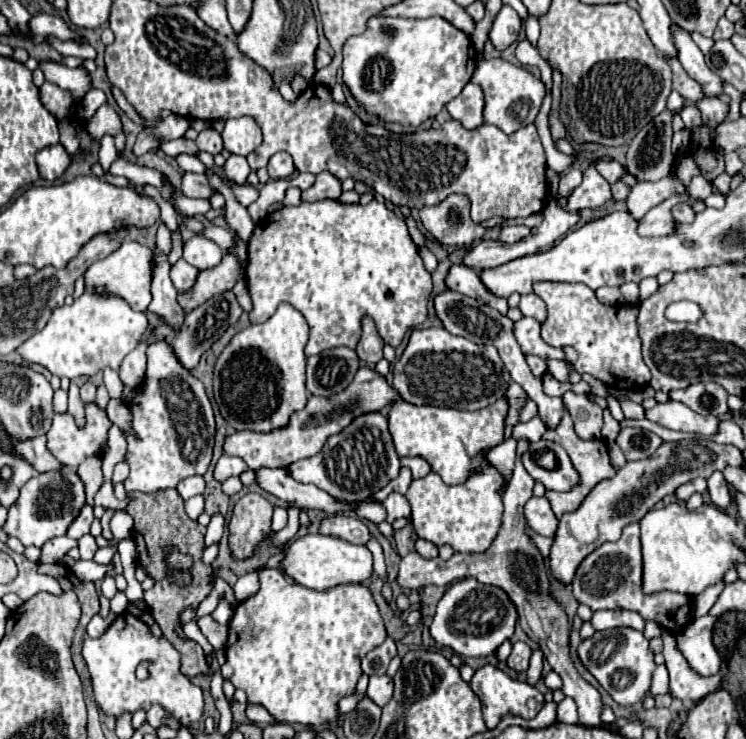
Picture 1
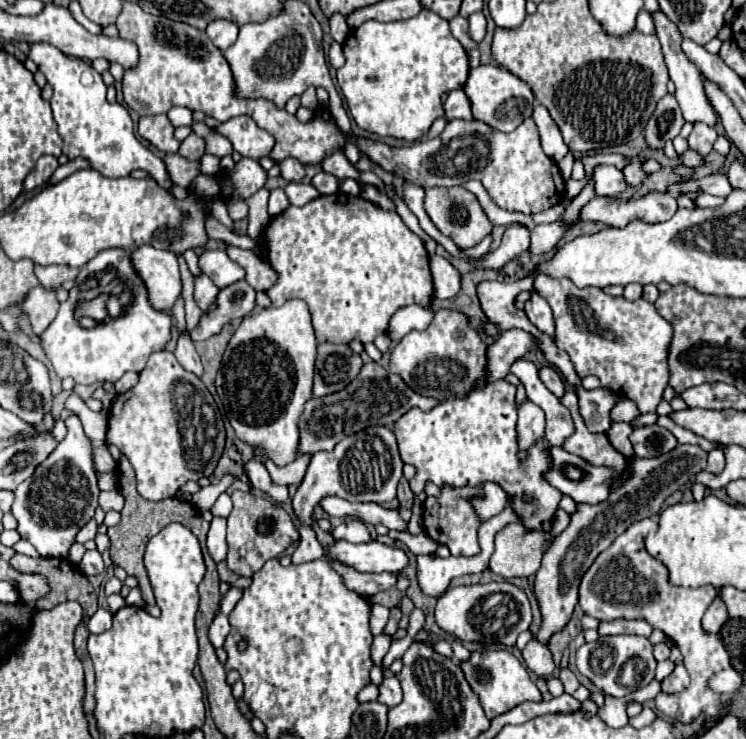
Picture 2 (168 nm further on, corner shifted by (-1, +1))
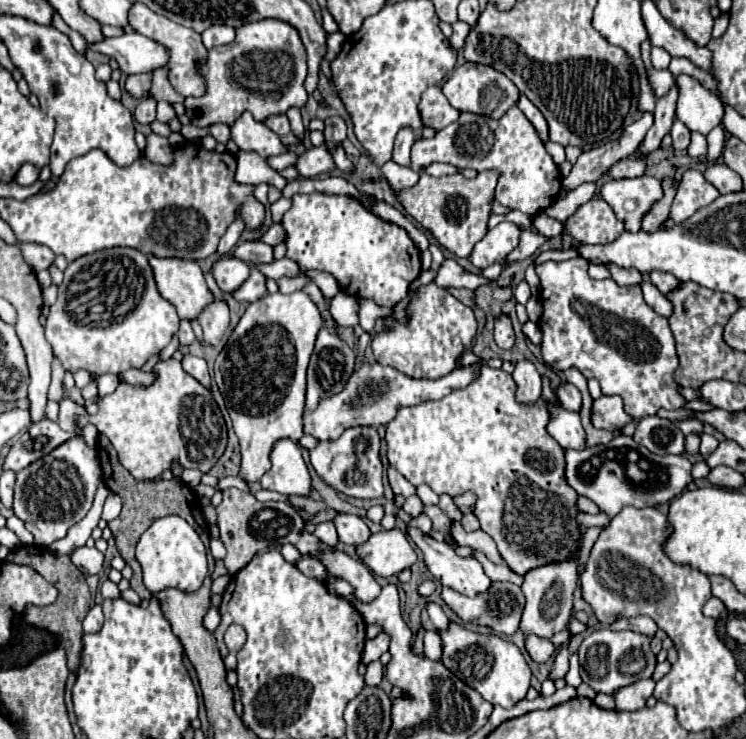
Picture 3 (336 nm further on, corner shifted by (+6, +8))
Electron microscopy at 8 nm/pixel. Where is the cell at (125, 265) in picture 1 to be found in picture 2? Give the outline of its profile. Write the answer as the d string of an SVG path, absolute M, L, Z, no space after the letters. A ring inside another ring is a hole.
M145 246L137 248L137 252L129 252L129 256L135 272L147 288L149 304L157 310L171 310L181 294L181 276L175 254Z

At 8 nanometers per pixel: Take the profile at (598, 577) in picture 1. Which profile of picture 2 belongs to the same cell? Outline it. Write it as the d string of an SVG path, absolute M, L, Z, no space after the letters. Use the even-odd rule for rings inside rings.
M641 520L631 524L621 536L615 538L615 542L603 550L591 568L585 572L581 586L579 586L579 606L585 614L597 618L597 620L615 620L615 618L643 618L653 628L659 628L675 642L675 646L683 654L683 664L691 676L691 684L681 694L657 694L655 702L657 708L679 720L679 722L691 722L697 714L701 714L707 706L713 706L713 710L723 712L723 704L727 698L717 696L707 688L707 678L723 668L729 668L729 654L721 642L719 636L709 636L701 628L701 618L709 604L715 598L713 586L699 586L699 588L677 588L667 582L667 568L651 558L645 550L645 536L649 532L657 530L655 520Z

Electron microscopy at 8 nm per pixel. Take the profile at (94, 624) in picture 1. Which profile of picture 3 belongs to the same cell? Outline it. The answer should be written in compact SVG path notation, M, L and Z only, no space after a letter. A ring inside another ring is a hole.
M94 605L88 615L84 617L84 633L98 633L102 629L104 623L104 615L102 615L102 607Z

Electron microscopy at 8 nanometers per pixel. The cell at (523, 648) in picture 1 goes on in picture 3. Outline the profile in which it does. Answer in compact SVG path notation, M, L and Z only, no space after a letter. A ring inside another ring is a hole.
M526 635L526 649L528 649L530 657L532 657L536 663L544 663L546 659L552 657L552 653L554 653L556 647L554 647L548 639L528 637L528 635Z

